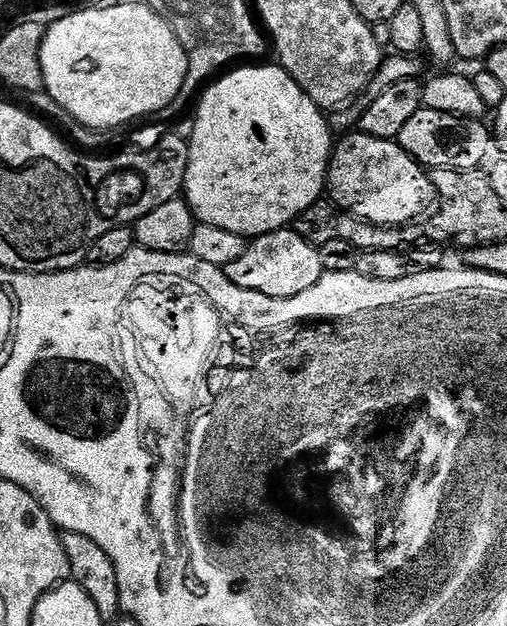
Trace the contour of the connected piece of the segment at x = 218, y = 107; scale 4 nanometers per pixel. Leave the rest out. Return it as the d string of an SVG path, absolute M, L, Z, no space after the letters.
M277 63L262 64L259 68L246 67L250 66L238 66L230 70L235 70L235 72L227 71L225 74L219 75L213 81L215 84L210 89L207 87L201 93L201 96L203 96L202 101L198 104L198 113L194 116L194 129L188 132L190 153L188 154L184 199L190 205L191 210L194 211L195 221L208 226L220 226L220 230L232 230L232 234L253 238L275 232L281 228L291 227L294 219L300 214L304 214L304 210L308 210L308 206L319 203L323 199L324 193L327 191L326 175L330 169L330 154L334 151L336 136L331 129L327 113L318 108L316 102L312 102L312 98L308 98L308 94L304 94L300 85Z

